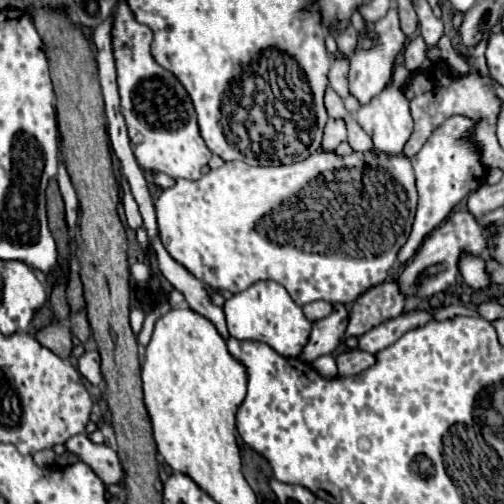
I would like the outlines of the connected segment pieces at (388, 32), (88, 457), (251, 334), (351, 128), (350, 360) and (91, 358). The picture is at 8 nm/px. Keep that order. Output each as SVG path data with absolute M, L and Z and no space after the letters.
M389 10L389 14L385 18L381 18L379 22L375 22L375 30L379 34L379 40L377 44L365 52L355 52L351 56L351 70L349 70L349 92L351 96L355 96L359 100L359 104L367 104L371 102L389 82L391 82L391 72L393 72L393 60L397 56L397 52L403 50L407 38L405 34L401 32L399 28L399 16L397 16L397 10Z
M75 434L71 440L67 440L65 446L85 464L89 464L105 484L121 484L123 468L113 448L109 448L107 444L91 442L87 434Z
M271 280L257 282L245 292L235 294L229 298L223 306L225 316L227 316L227 326L229 334L237 340L257 340L269 344L277 354L285 358L295 358L301 354L303 346L309 340L311 332L311 322L305 318L303 310L291 300L289 292Z
M347 116L347 142L357 152L369 152L369 150L373 150L371 136L349 116Z
M359 348L355 350L345 350L337 356L337 378L347 378L347 376L355 376L363 370L367 370L369 366L375 364L375 356L369 352L363 352Z
M87 346L85 354L79 358L79 372L91 382L99 384L101 382L101 370L99 370L99 352L91 346Z

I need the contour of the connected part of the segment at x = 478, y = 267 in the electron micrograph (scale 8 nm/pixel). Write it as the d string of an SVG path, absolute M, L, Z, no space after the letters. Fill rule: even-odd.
M467 254L461 256L461 260L459 260L459 272L461 272L463 280L471 288L475 288L475 290L487 288L491 284L489 274L485 272L485 260L481 256L477 256L477 258L471 258Z

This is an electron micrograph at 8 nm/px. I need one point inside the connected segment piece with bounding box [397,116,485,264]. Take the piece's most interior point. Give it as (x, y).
(447, 168)

